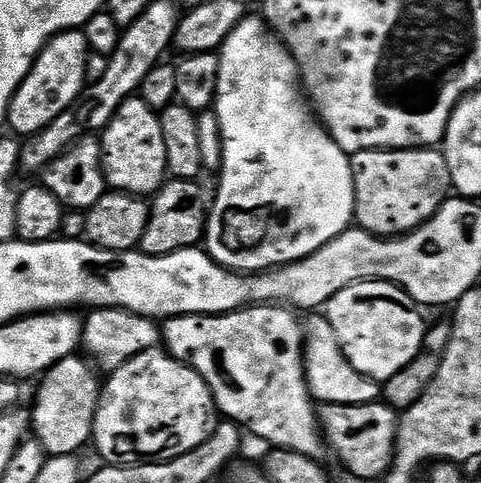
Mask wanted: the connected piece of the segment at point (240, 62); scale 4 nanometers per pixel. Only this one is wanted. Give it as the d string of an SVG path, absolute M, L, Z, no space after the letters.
M246 17L232 30L230 37L226 37L226 41L221 45L218 54L220 64L218 65L218 89L216 90L214 110L220 122L224 160L218 172L220 188L216 191L216 200L213 198L210 203L202 243L208 252L208 256L214 261L218 261L218 265L227 267L230 271L241 273L271 271L274 267L284 267L287 263L310 257L310 253L322 249L322 245L326 245L326 241L334 241L334 237L338 237L343 231L349 230L353 226L356 213L356 194L354 193L352 160L348 152L343 151L332 140L328 130L324 128L323 123L314 114L313 108L306 102L306 95L302 90L300 74L298 73L298 65L294 61L291 51L284 46L283 41L276 36L276 32L268 26L263 18Z

